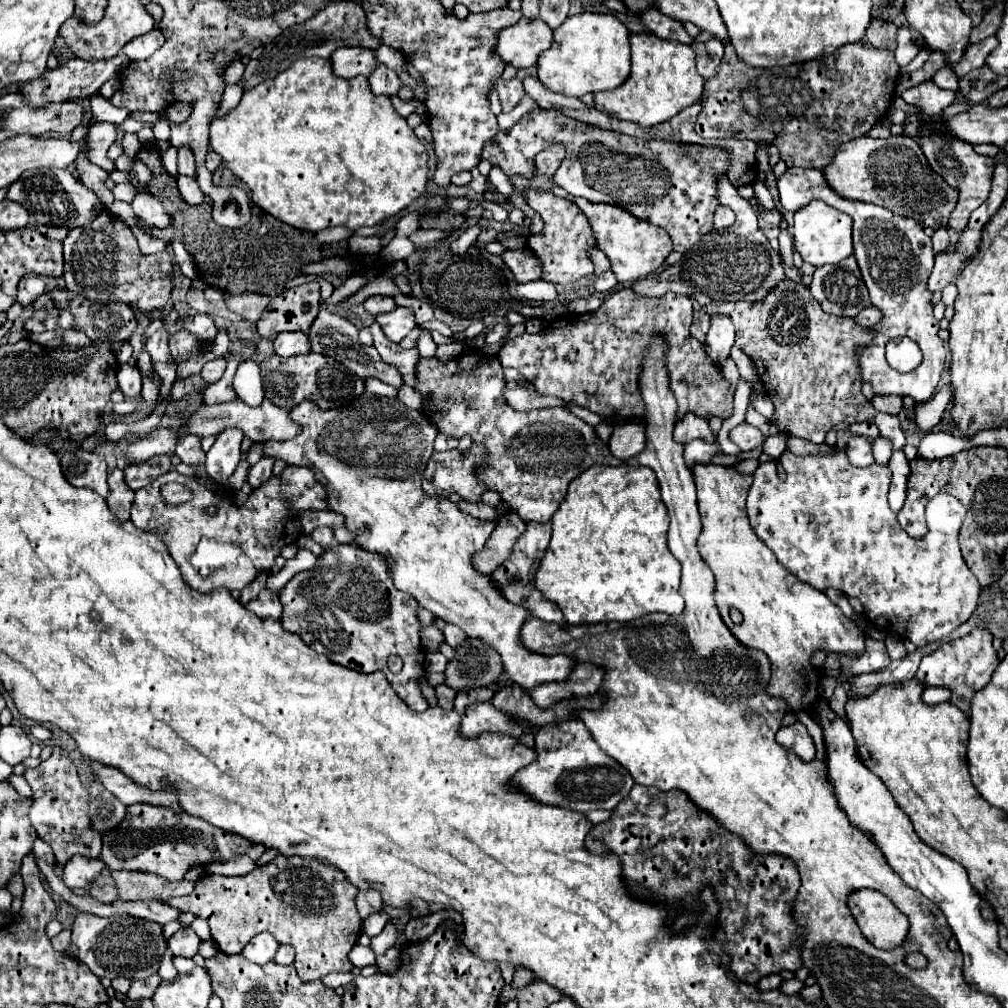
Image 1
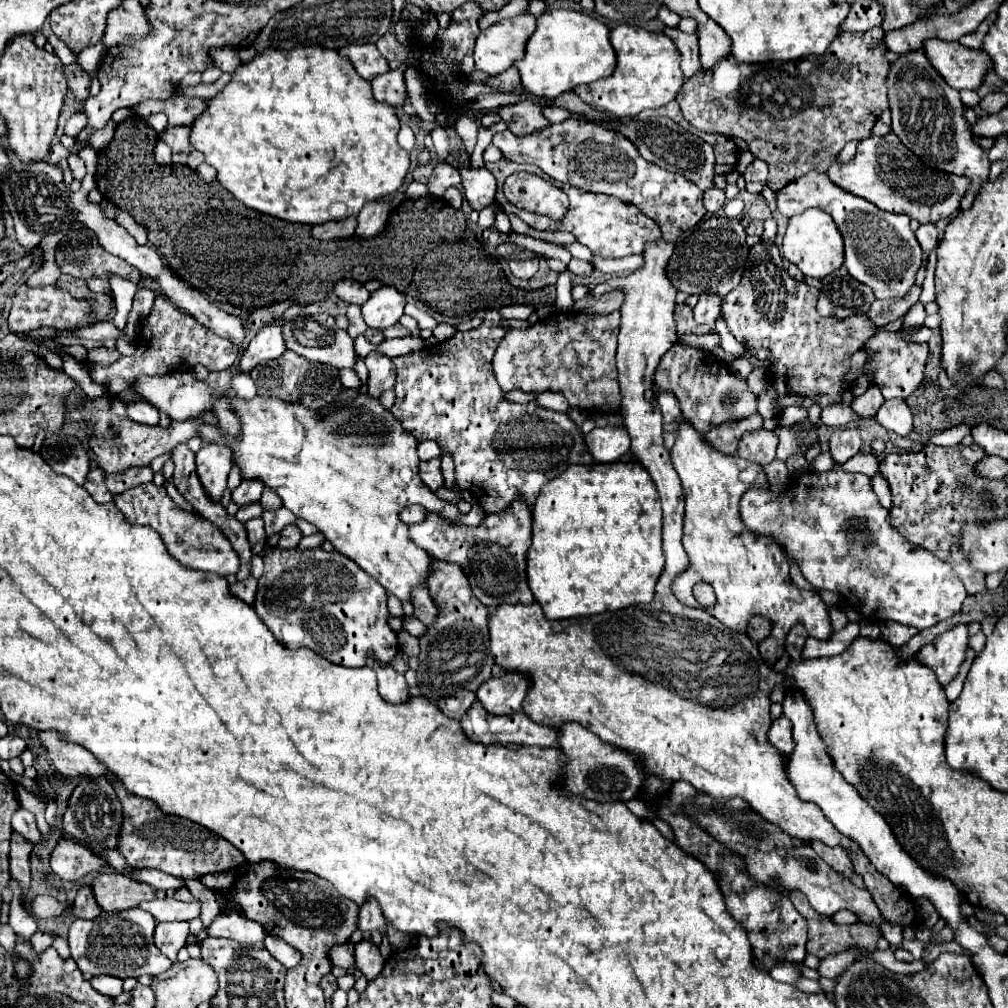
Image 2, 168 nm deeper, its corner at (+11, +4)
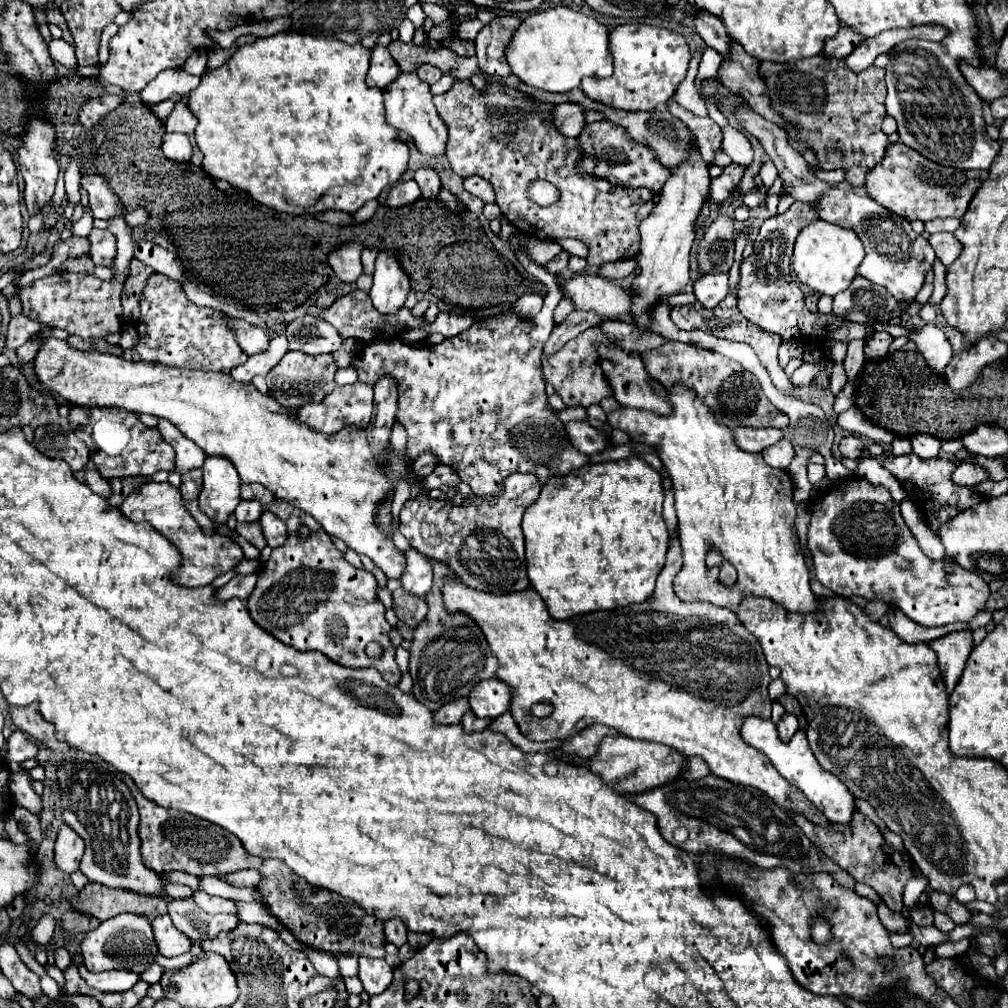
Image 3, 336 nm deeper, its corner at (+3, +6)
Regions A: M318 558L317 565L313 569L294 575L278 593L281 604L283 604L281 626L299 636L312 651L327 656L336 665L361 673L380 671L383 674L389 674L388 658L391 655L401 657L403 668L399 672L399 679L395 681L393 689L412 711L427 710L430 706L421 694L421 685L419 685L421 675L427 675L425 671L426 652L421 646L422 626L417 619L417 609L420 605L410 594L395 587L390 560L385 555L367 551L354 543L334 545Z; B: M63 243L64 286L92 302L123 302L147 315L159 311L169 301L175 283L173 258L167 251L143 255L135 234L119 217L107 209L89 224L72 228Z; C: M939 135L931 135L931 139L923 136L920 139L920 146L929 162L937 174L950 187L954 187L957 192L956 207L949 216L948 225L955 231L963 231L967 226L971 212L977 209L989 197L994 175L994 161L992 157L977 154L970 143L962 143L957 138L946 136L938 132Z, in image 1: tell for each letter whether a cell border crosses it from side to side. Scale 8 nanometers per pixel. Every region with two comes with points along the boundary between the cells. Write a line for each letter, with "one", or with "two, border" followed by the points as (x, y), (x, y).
A: one
B: one
C: one

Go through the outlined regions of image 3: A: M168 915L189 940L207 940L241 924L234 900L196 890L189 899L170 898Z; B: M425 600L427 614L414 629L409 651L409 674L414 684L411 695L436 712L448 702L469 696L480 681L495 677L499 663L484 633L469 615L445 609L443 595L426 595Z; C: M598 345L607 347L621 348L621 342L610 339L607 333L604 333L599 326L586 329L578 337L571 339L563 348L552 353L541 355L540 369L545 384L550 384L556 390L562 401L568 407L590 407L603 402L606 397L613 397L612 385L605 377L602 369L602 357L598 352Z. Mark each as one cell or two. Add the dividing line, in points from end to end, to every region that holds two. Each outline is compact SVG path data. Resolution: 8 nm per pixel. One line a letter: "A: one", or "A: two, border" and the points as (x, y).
A: two, border (190, 898), (199, 908), (210, 914), (222, 912), (236, 914)
B: one
C: one

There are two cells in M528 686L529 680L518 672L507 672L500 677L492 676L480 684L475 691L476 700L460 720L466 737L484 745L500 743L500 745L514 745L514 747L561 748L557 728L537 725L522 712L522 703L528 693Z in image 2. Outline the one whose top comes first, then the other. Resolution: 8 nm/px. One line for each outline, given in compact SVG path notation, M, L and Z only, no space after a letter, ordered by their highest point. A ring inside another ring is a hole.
M507 672L500 677L490 677L480 684L475 697L491 715L512 715L522 711L528 693L529 680L518 672Z
M477 700L472 702L460 720L461 727L468 739L475 743L489 745L500 743L500 745L536 746L541 748L561 748L559 745L559 731L557 728L546 727L533 723L522 711L512 715L491 715L484 710Z

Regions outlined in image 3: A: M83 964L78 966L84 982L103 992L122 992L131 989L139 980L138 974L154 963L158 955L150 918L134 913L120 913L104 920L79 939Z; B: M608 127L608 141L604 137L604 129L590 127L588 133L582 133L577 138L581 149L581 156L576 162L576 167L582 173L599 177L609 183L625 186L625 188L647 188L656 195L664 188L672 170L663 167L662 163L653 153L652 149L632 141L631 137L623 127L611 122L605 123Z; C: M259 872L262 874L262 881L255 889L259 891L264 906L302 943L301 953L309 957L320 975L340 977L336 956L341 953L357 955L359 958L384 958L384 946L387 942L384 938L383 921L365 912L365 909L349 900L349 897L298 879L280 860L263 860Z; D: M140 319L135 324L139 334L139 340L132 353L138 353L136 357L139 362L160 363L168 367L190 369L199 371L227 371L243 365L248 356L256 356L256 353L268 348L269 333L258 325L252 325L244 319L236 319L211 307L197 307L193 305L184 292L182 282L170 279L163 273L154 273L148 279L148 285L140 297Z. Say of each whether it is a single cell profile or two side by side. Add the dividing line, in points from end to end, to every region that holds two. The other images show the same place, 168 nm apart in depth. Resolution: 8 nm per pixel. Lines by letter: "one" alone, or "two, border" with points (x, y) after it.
A: two, border (83, 963), (92, 972), (108, 969), (125, 969), (137, 974)
B: one
C: two, border (303, 946), (311, 946), (325, 952), (330, 952), (335, 956)
D: two, border (223, 314), (224, 323), (235, 336), (237, 344), (248, 355)

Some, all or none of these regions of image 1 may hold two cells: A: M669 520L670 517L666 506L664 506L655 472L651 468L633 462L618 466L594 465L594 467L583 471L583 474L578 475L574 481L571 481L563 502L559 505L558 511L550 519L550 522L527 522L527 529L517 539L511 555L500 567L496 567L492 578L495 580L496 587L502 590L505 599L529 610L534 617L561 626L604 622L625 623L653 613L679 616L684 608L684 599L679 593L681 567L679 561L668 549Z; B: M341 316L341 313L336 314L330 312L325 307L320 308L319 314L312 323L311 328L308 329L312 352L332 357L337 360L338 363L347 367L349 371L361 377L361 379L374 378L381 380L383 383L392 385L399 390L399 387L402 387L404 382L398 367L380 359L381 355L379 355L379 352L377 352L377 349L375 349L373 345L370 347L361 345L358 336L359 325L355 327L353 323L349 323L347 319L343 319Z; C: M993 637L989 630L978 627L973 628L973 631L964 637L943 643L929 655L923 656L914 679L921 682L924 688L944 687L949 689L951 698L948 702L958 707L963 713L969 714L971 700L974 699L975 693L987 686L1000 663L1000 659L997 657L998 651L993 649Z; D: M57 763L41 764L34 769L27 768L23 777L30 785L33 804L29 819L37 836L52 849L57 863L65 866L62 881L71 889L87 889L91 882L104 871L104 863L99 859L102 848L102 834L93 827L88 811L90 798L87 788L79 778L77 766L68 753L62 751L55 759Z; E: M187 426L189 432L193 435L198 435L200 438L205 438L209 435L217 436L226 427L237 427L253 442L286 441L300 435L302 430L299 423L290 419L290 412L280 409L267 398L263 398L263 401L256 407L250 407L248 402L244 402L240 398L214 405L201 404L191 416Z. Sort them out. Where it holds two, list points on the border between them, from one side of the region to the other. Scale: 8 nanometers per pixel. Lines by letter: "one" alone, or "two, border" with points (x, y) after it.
A: two, border (550, 522), (550, 538), (534, 573), (534, 582), (542, 594), (560, 608), (567, 623)
B: one
C: one
D: two, border (98, 858), (88, 858), (81, 854), (76, 854), (65, 866)
E: one

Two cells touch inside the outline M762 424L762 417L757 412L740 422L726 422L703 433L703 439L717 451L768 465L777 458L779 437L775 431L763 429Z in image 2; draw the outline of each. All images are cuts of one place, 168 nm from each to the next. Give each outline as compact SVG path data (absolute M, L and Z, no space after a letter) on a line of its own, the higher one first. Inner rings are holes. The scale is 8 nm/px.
M757 412L755 415L741 419L740 422L726 422L723 423L723 426L716 427L708 433L703 433L703 439L717 451L728 455L737 454L743 436L747 432L762 429L762 424L762 417Z
M763 428L750 431L741 439L737 455L758 465L768 465L777 458L778 443L779 437L775 431Z

